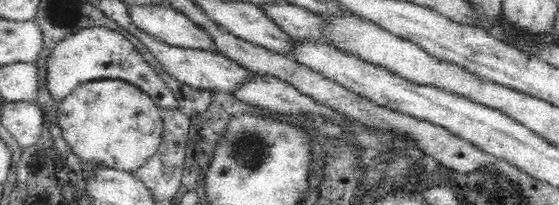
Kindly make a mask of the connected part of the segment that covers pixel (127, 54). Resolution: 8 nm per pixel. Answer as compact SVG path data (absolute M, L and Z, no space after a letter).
M93 26L87 30L79 30L77 34L69 34L60 40L47 57L46 86L51 98L62 101L69 93L90 81L115 79L127 82L145 93L158 108L176 108L177 100L156 70L149 66L143 56L133 47L133 44L115 30L101 26Z

